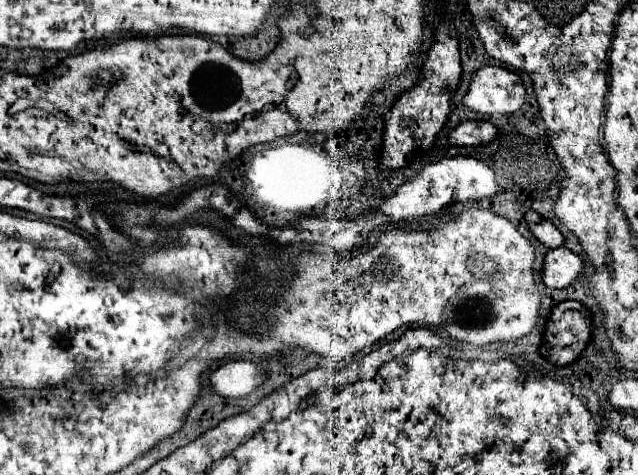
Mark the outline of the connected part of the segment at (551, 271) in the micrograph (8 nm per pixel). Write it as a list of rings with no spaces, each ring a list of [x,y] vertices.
[[[566,247],[550,249],[544,259],[544,283],[550,289],[570,287],[584,273],[584,261]]]

